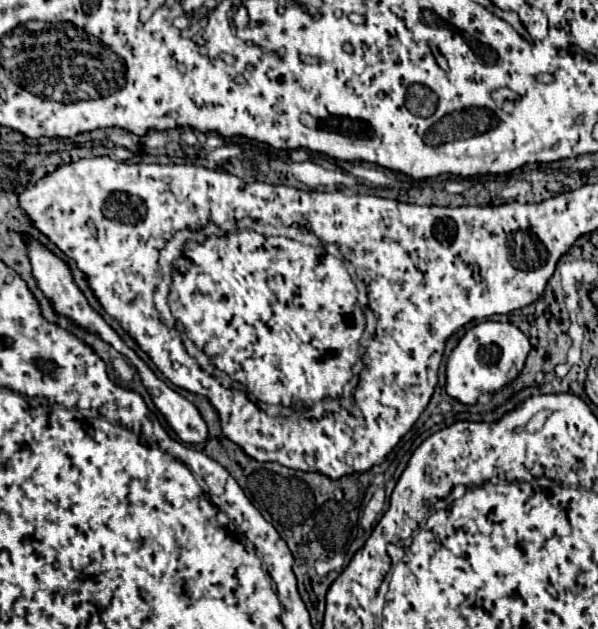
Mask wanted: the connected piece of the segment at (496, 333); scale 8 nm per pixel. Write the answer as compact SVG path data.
M482 321L470 327L458 341L448 357L446 365L446 393L466 405L476 403L476 389L488 389L490 393L500 391L522 371L524 361L530 353L528 337L512 323Z

